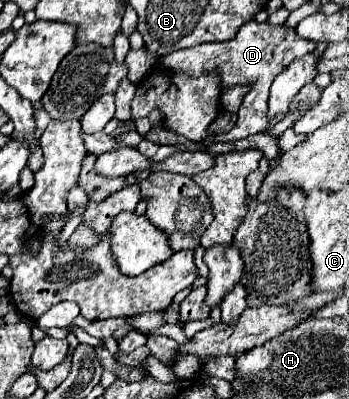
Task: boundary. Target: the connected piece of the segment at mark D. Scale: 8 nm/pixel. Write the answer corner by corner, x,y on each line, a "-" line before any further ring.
248,21
240,27
240,31
236,33
234,39
230,41
222,41
222,43
202,43
190,49
182,49
182,51
174,51
170,55
166,55
162,61
164,65
168,65
170,69
180,69
186,71
190,75
202,75
202,73
212,73
218,71
222,75
222,91
230,85
244,85
244,83
252,83
250,93
244,97
242,107
238,111
238,121
234,125
232,131
228,133
220,133
216,135
218,141
238,141
244,139
248,135
256,135
262,133
268,125
266,121
266,105
268,105
268,91
270,85
274,81
274,77
288,67
294,59
314,51
314,43
304,41
296,35
294,29
286,27
286,25
272,25
272,23
258,23
258,21

